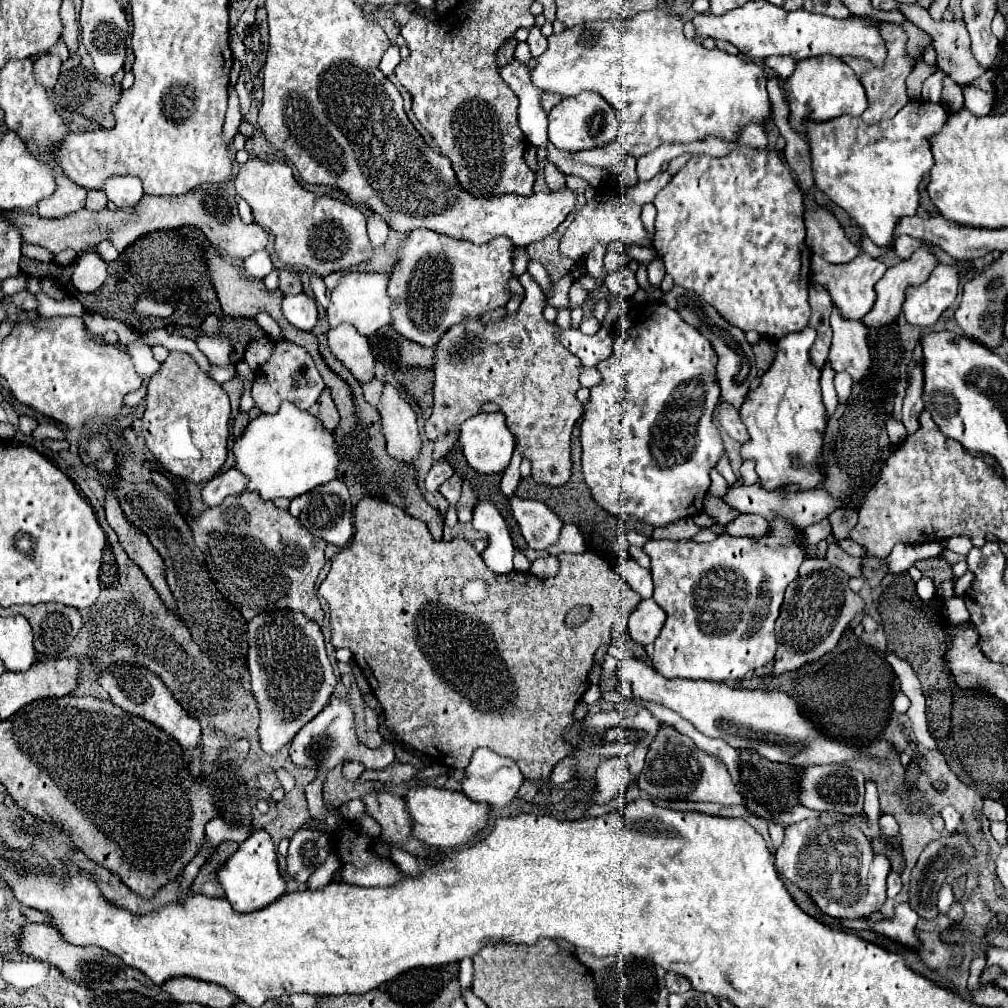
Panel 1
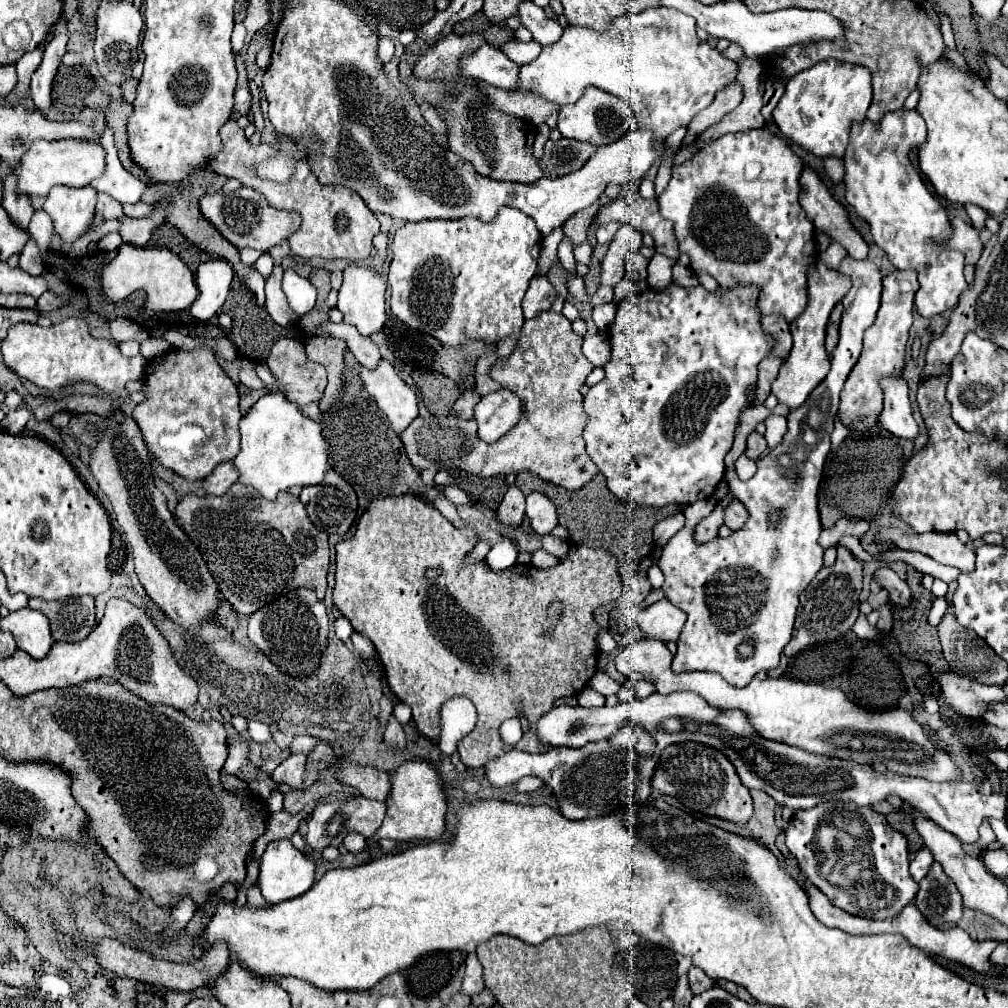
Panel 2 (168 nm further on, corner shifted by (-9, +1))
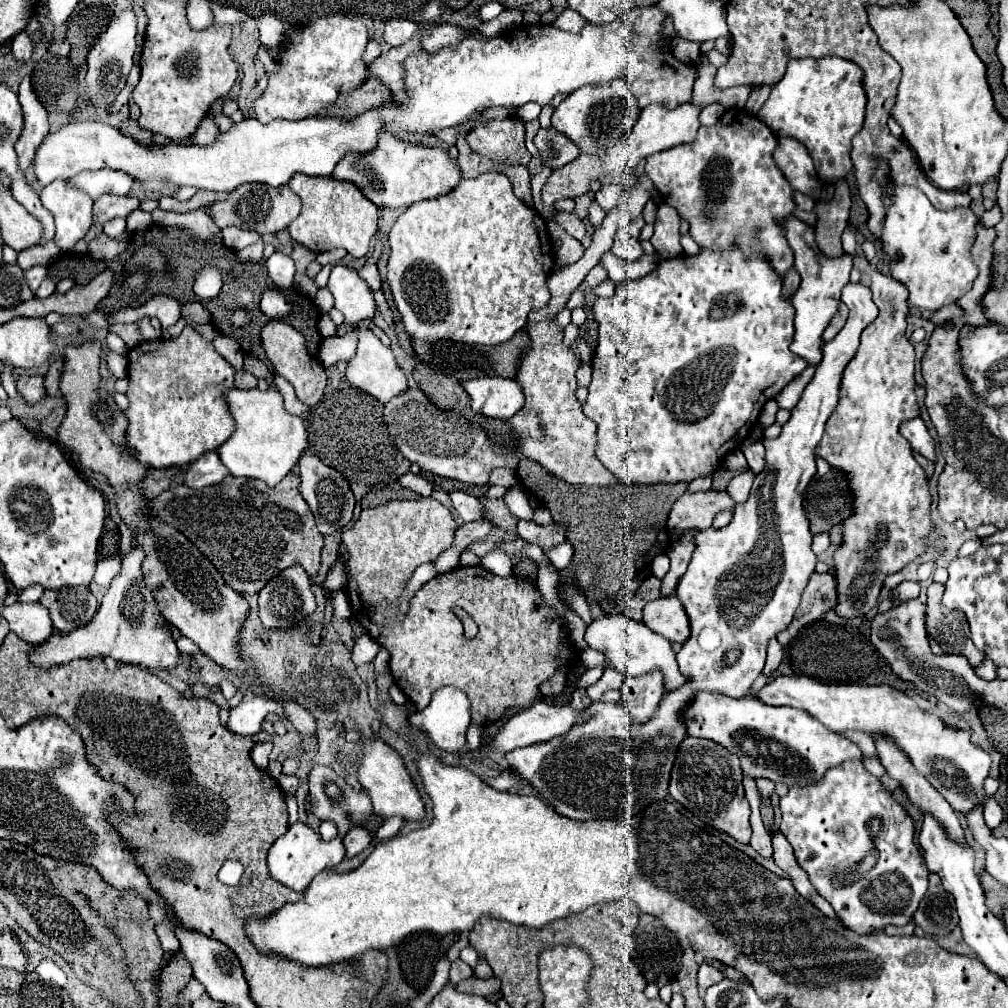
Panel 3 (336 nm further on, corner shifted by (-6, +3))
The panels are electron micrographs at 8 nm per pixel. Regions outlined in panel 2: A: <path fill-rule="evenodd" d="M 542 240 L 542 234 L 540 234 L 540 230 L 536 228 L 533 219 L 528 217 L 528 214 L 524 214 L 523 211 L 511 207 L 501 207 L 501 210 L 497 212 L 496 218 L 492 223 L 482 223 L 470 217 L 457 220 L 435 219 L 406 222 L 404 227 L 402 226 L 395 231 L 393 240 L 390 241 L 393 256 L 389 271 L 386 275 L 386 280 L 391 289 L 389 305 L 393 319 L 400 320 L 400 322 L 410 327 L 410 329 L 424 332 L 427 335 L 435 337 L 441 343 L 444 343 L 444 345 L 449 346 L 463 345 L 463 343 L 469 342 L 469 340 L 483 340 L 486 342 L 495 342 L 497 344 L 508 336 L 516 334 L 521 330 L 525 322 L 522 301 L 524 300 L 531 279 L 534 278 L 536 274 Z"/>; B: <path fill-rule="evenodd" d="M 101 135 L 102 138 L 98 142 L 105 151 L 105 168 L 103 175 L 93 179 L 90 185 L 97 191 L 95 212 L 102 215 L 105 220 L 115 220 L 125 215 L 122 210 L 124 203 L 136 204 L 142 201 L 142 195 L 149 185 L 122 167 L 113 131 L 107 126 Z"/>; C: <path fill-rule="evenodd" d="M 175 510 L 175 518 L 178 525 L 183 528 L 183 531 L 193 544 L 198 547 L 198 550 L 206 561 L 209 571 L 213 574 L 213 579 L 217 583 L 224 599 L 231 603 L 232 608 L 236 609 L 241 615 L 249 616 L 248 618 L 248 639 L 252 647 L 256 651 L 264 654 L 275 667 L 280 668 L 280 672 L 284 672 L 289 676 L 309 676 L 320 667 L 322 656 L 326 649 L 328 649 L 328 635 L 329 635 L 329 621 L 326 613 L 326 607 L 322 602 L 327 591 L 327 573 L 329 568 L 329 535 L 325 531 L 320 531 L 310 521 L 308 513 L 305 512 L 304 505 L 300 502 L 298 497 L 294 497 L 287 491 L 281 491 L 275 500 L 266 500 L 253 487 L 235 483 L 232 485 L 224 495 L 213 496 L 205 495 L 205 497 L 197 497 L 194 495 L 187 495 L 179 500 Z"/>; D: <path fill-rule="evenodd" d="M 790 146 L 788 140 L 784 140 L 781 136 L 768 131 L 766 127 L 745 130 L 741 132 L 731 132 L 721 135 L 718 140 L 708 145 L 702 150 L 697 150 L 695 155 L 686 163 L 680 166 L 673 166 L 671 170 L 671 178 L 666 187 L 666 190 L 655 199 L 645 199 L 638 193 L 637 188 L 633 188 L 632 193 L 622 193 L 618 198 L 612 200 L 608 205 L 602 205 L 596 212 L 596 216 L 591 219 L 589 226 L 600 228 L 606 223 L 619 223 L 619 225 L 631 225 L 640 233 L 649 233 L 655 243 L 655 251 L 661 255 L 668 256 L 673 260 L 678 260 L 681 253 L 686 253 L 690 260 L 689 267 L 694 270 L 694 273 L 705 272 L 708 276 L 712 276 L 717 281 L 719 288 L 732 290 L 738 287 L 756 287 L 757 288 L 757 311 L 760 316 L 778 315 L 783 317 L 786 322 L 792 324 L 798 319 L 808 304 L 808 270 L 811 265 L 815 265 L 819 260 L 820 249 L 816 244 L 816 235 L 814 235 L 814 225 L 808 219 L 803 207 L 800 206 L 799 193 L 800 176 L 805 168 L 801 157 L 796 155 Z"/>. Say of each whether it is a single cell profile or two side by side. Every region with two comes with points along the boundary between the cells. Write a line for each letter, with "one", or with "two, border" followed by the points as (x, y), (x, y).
A: one
B: two, border (97, 192), (101, 191), (110, 194), (122, 204)
C: two, border (321, 600), (306, 587), (293, 588), (275, 599), (271, 599), (249, 616)
D: two, border (657, 199), (659, 212), (671, 223), (672, 232), (677, 240), (680, 253)

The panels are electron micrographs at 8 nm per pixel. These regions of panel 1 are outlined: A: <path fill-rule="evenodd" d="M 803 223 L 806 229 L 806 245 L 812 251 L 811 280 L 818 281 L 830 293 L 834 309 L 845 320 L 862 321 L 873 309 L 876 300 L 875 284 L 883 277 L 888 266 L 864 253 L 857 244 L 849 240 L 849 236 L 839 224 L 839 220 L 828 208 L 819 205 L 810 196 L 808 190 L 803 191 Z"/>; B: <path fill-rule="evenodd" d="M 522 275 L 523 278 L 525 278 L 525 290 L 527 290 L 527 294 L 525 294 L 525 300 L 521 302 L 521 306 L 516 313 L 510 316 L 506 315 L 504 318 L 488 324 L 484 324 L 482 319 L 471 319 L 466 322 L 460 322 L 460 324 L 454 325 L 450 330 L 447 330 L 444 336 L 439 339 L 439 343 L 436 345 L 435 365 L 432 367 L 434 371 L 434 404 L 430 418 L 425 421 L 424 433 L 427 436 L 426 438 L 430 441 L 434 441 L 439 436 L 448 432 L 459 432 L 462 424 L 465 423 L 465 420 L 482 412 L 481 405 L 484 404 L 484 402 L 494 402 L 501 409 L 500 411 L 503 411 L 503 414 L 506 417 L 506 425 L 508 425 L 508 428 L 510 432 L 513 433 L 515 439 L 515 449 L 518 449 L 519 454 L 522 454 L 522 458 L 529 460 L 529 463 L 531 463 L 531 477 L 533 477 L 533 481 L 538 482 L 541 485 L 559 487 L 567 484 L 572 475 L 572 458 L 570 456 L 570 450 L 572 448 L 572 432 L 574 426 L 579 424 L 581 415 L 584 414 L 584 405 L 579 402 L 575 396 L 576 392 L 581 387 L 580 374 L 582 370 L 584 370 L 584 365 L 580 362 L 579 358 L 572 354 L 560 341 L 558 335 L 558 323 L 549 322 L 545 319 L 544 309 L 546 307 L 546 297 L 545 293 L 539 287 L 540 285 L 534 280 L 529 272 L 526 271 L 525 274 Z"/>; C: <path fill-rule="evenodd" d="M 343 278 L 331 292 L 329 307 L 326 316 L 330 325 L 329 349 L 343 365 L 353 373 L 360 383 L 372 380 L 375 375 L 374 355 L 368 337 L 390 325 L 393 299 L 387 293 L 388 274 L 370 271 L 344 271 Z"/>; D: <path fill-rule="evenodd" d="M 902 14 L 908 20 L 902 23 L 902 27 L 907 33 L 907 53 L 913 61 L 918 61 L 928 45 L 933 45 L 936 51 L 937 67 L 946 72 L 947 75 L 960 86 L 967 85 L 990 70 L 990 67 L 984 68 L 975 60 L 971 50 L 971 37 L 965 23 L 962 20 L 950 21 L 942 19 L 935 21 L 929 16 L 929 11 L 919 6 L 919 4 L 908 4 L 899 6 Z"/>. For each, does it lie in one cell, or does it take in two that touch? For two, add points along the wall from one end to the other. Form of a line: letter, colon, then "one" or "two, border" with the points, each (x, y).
A: two, border (862, 252), (842, 263), (829, 262), (820, 255), (813, 254)
B: one
C: two, border (330, 327), (338, 323), (350, 323), (357, 331), (367, 337)
D: two, border (907, 20), (911, 20), (921, 28), (931, 38), (932, 44)

